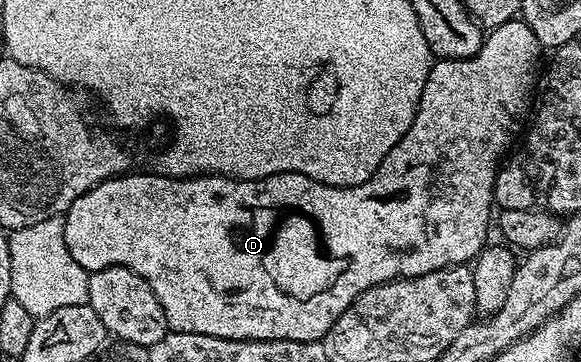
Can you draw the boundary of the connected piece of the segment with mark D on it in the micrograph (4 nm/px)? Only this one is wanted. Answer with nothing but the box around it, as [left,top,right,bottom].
[63,18,543,344]

